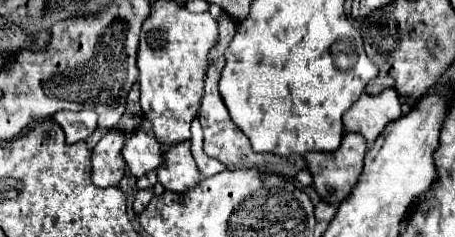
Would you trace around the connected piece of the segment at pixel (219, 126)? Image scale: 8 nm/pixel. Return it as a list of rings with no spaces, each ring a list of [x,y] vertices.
[[[219,57],[217,61],[211,63],[211,67],[207,69],[207,79],[205,79],[205,95],[203,95],[203,103],[201,103],[201,111],[199,111],[199,121],[203,127],[203,137],[205,137],[205,153],[209,157],[219,159],[221,163],[225,163],[227,167],[239,167],[239,165],[247,165],[247,167],[265,167],[281,177],[293,179],[301,169],[307,169],[307,161],[303,157],[289,157],[289,159],[279,159],[273,157],[269,153],[255,153],[249,145],[249,139],[237,129],[237,125],[233,125],[229,111],[225,109],[225,103],[221,101],[221,95],[217,93],[217,85],[219,85],[219,77],[221,77],[221,69],[225,65],[225,57]]]

